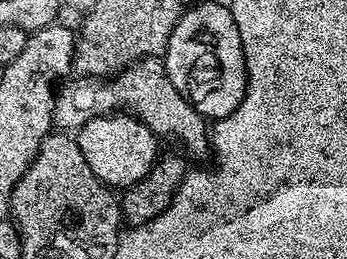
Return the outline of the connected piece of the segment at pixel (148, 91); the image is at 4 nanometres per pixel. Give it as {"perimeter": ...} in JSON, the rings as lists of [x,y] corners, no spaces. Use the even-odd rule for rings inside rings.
{"perimeter":[[[145,57],[136,64],[131,64],[114,77],[116,86],[113,89],[113,82],[108,79],[76,80],[78,81],[69,80],[64,83],[69,85],[61,84],[55,94],[52,102],[52,124],[57,130],[79,131],[90,119],[109,116],[113,112],[113,101],[116,105],[125,105],[128,108],[125,110],[131,116],[137,117],[157,138],[173,137],[180,141],[181,147],[185,149],[183,152],[189,158],[209,156],[209,122],[180,94],[178,87],[170,83],[168,74],[164,71],[163,60]]]}

